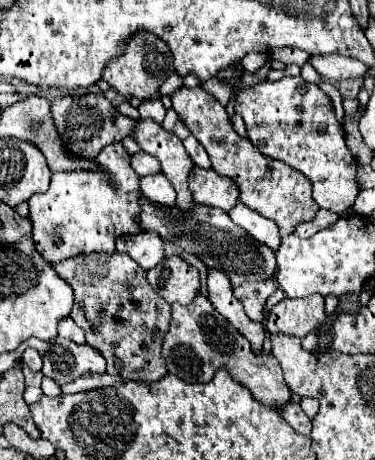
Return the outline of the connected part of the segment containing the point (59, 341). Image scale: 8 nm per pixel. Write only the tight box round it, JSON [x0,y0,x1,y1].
[19,336,105,386]

